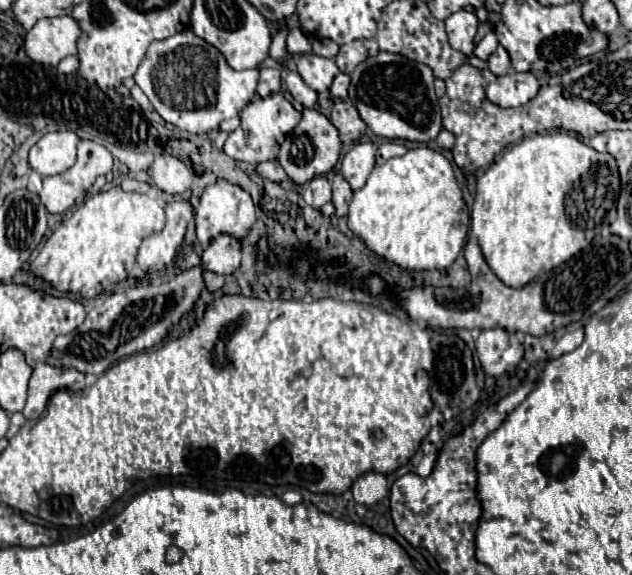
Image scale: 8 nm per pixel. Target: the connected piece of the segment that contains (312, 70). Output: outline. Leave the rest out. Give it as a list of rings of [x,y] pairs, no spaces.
[[[301,54],[297,58],[297,72],[309,88],[315,88],[315,92],[327,92],[333,78],[339,74],[339,68],[331,58]]]

